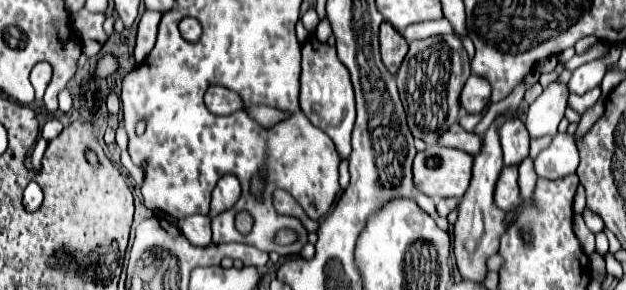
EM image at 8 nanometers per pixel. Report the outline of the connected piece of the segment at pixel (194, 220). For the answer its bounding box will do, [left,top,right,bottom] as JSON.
[177,215,211,245]

